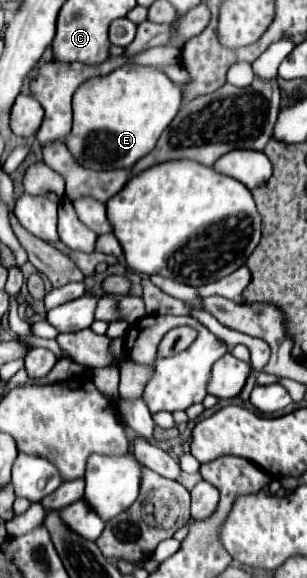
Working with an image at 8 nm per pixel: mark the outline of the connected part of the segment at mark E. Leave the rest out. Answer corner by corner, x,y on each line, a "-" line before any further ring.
119,67
105,77
89,79
73,95
73,129
67,147
87,169
131,169
155,147
181,101
183,87
153,67

